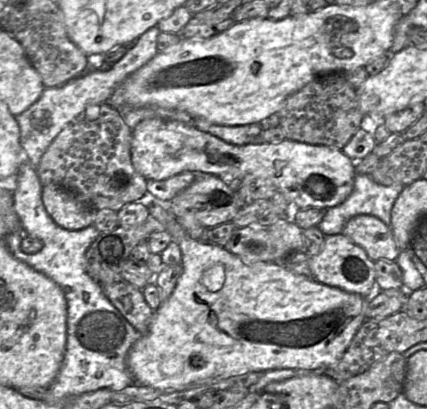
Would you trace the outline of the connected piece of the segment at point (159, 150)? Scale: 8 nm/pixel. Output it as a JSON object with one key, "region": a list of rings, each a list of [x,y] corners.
{"region":[[[145,119],[132,130],[131,161],[146,180],[163,180],[178,173],[231,174],[242,179],[246,174],[270,179],[276,189],[298,209],[327,209],[342,203],[352,192],[355,162],[341,150],[291,139],[278,143],[227,143],[192,124],[176,120]]]}

